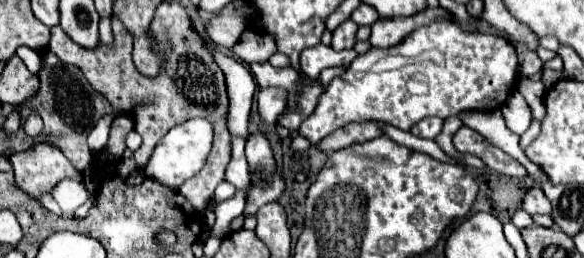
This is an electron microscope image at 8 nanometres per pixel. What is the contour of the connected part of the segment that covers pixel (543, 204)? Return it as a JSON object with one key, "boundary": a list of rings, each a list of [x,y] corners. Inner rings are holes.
{"boundary":[[[539,185],[529,187],[529,189],[525,191],[521,207],[523,207],[529,215],[535,215],[535,213],[551,213],[551,203],[549,203],[549,199],[545,199],[545,193],[541,191]]]}

